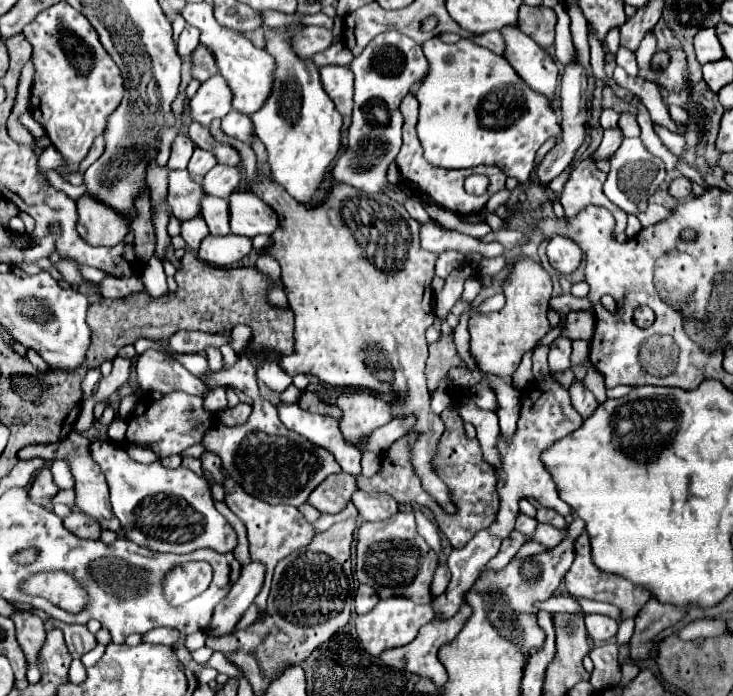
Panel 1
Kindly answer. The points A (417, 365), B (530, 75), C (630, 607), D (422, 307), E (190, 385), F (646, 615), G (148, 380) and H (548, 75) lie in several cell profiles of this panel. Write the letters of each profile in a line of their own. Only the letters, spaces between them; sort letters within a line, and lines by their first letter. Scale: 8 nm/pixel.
A D
B H
C
E G
F

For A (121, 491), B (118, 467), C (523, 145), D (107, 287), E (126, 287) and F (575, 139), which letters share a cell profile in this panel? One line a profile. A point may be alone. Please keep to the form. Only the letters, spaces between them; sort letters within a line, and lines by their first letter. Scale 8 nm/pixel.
A B
C
D E
F

